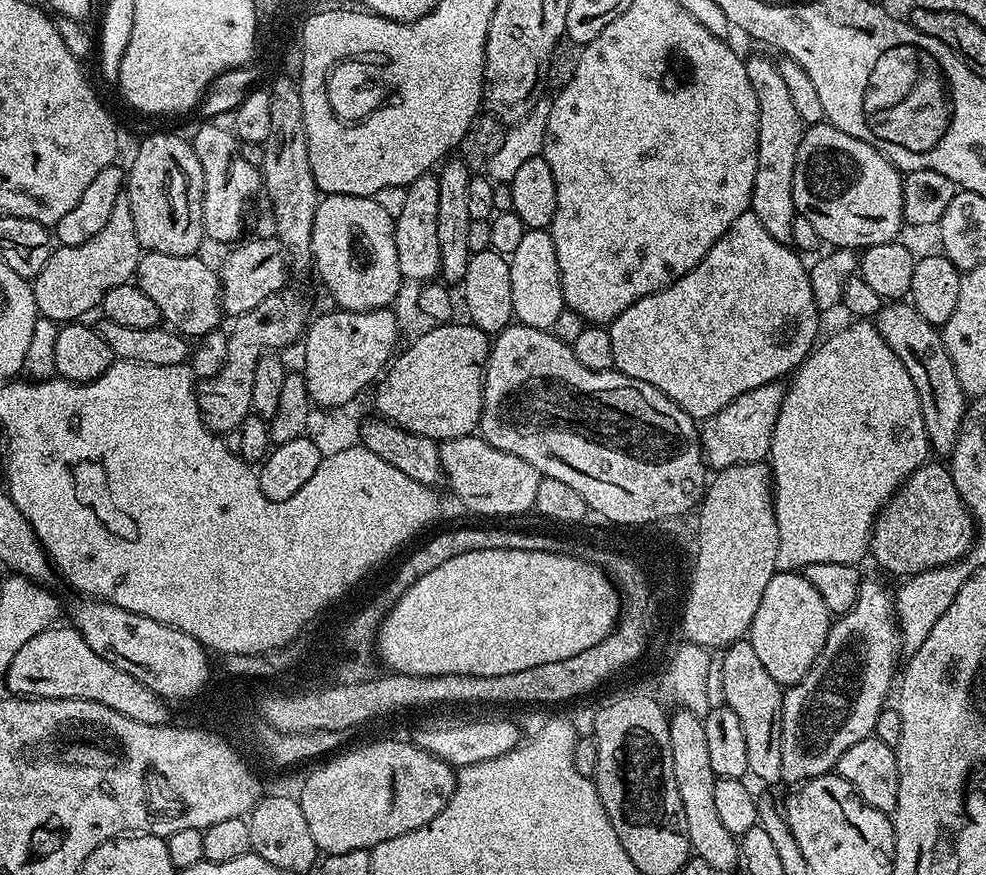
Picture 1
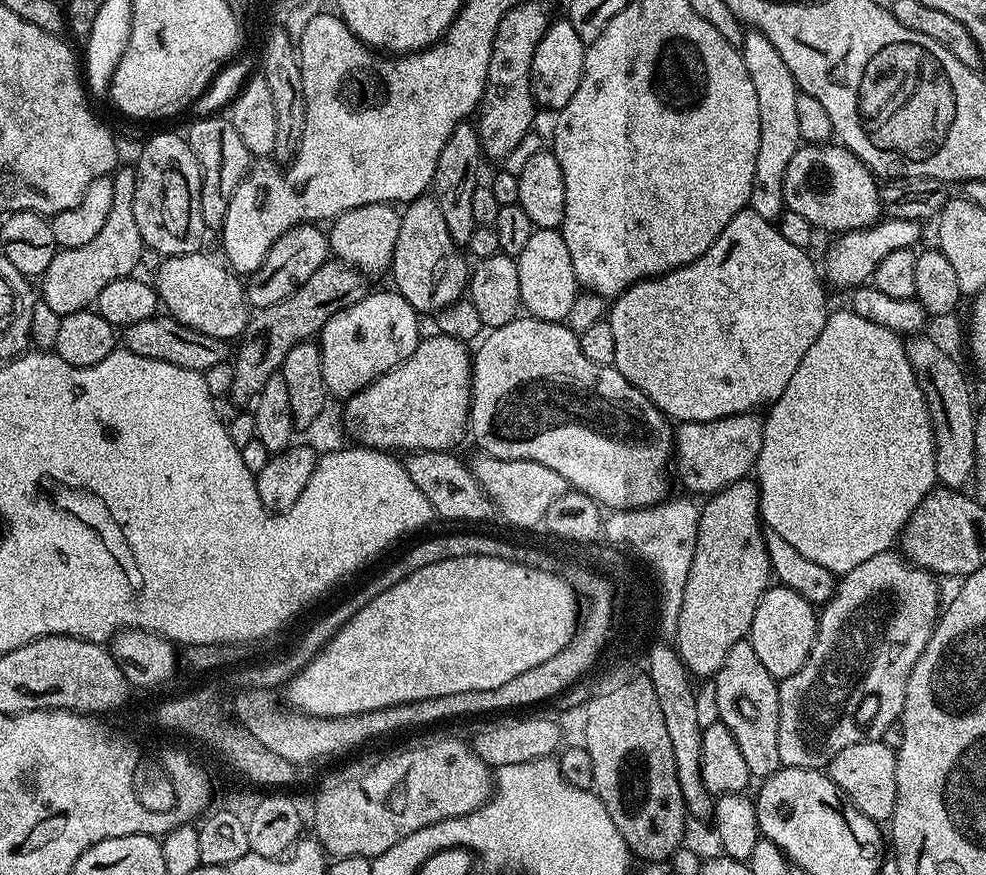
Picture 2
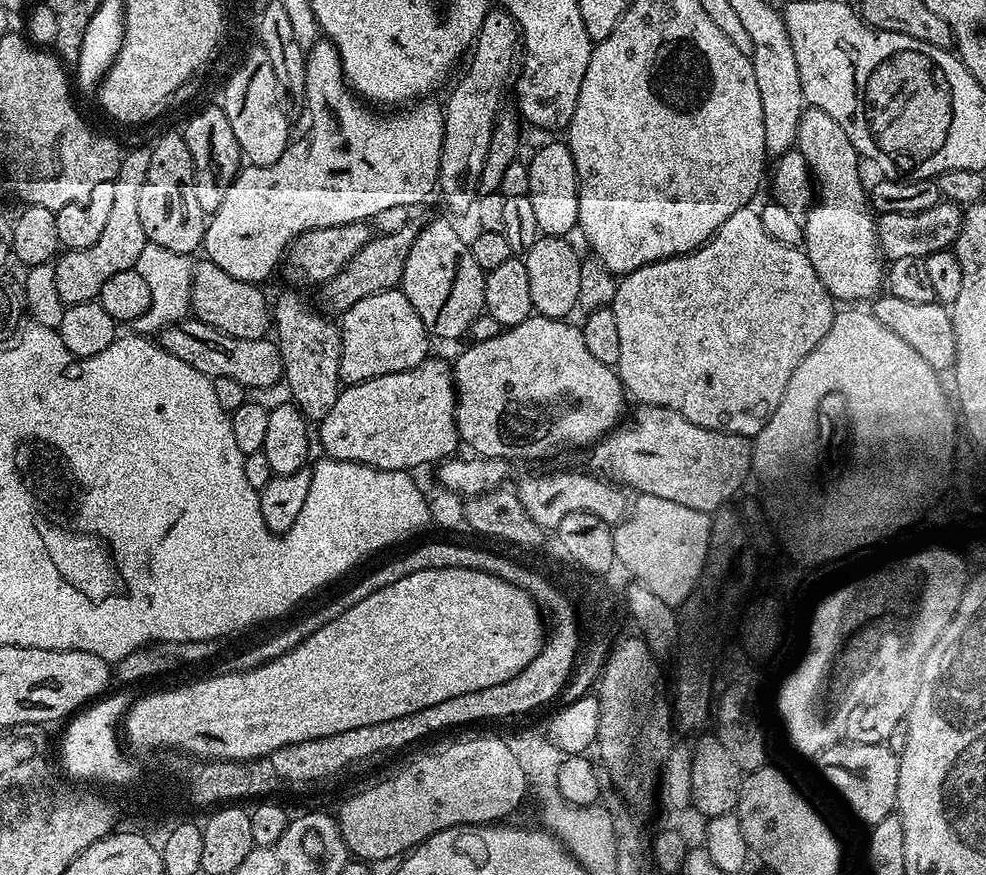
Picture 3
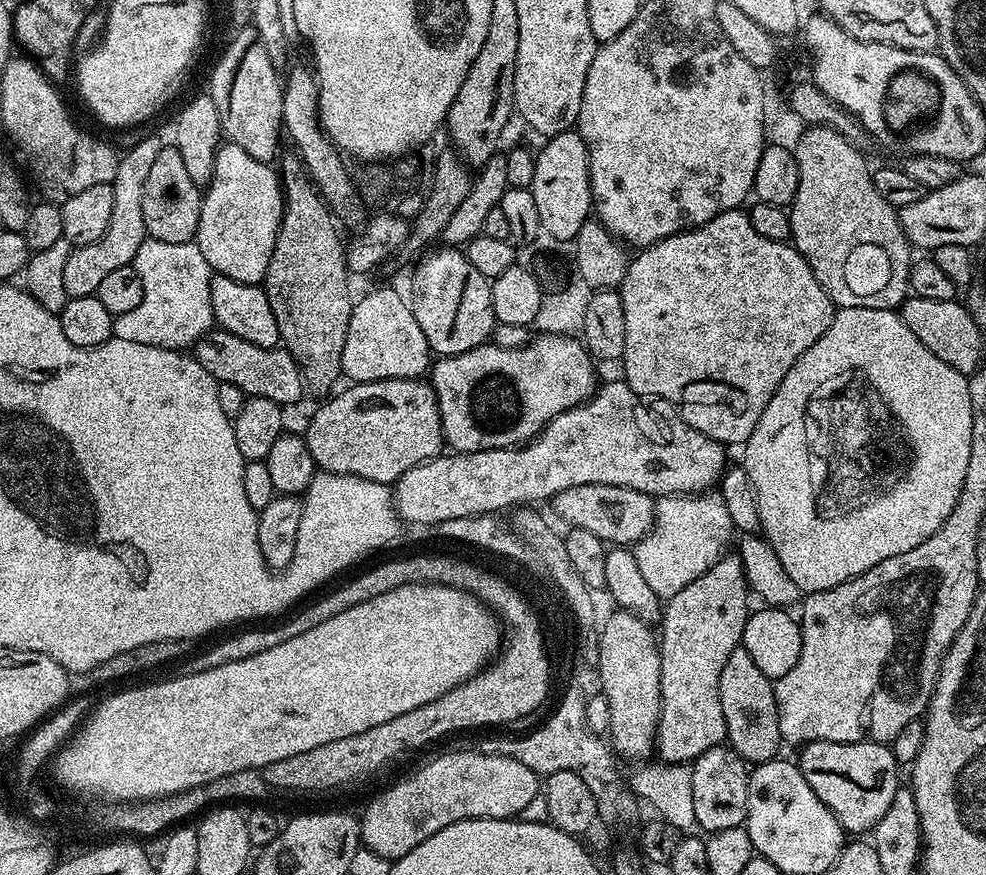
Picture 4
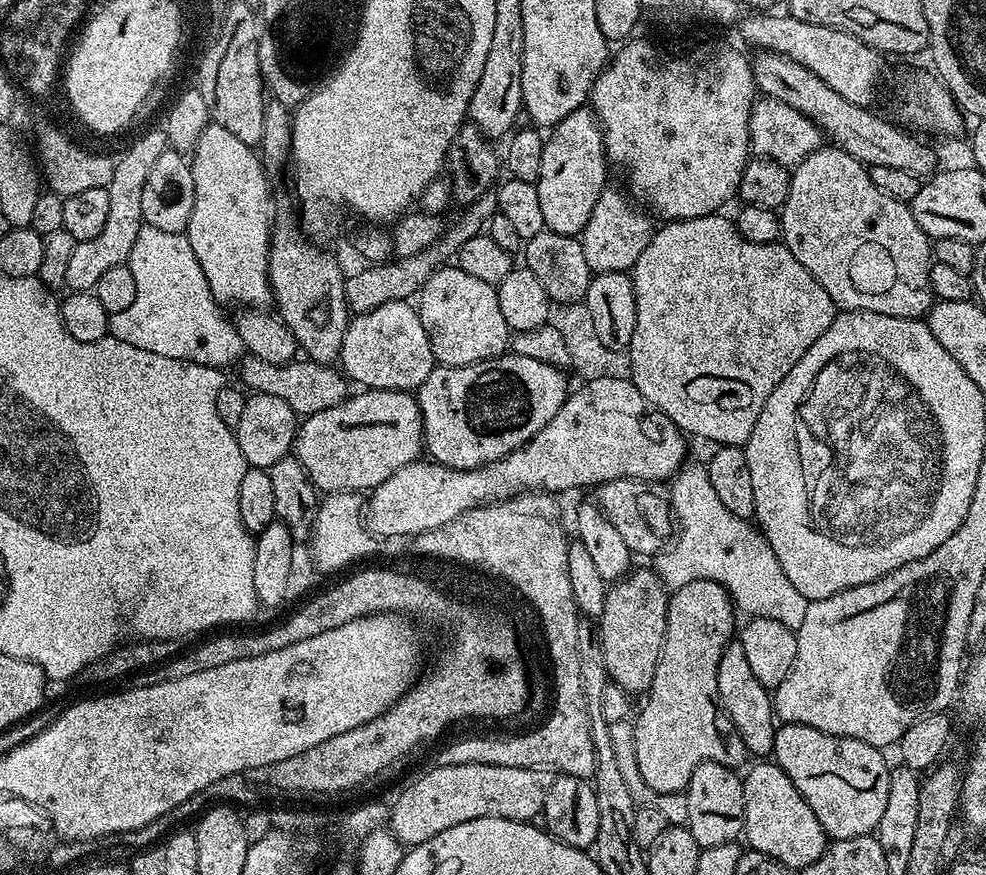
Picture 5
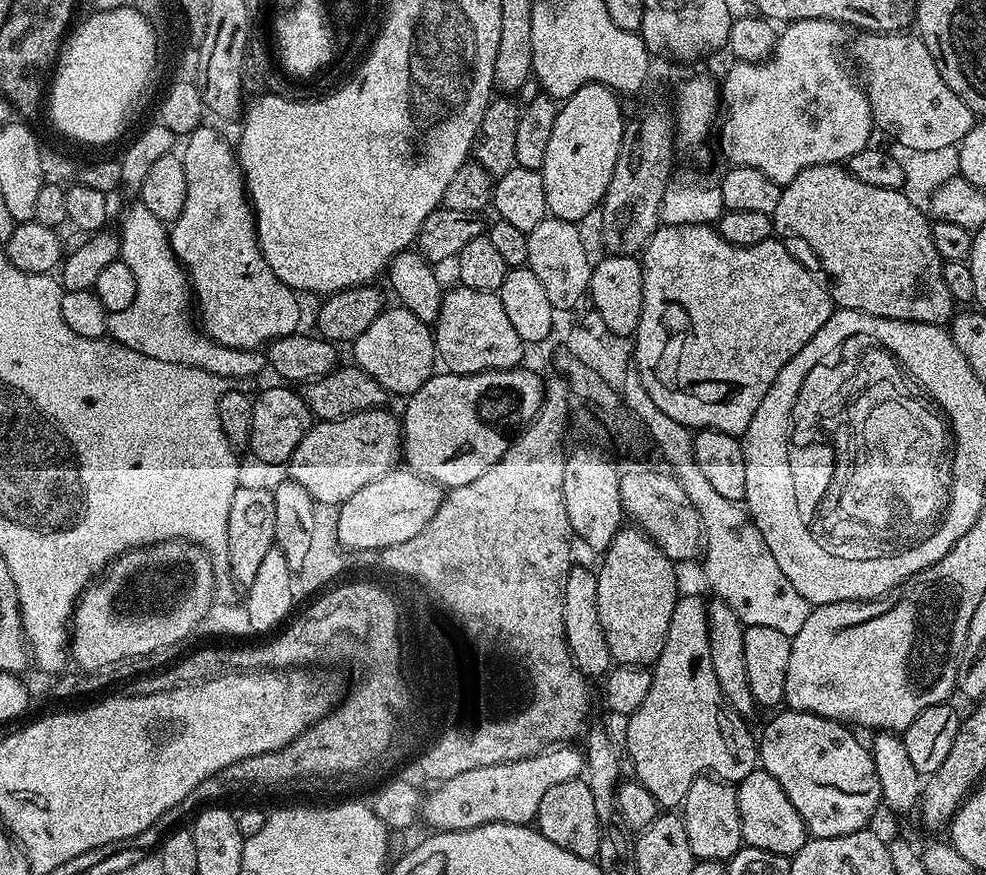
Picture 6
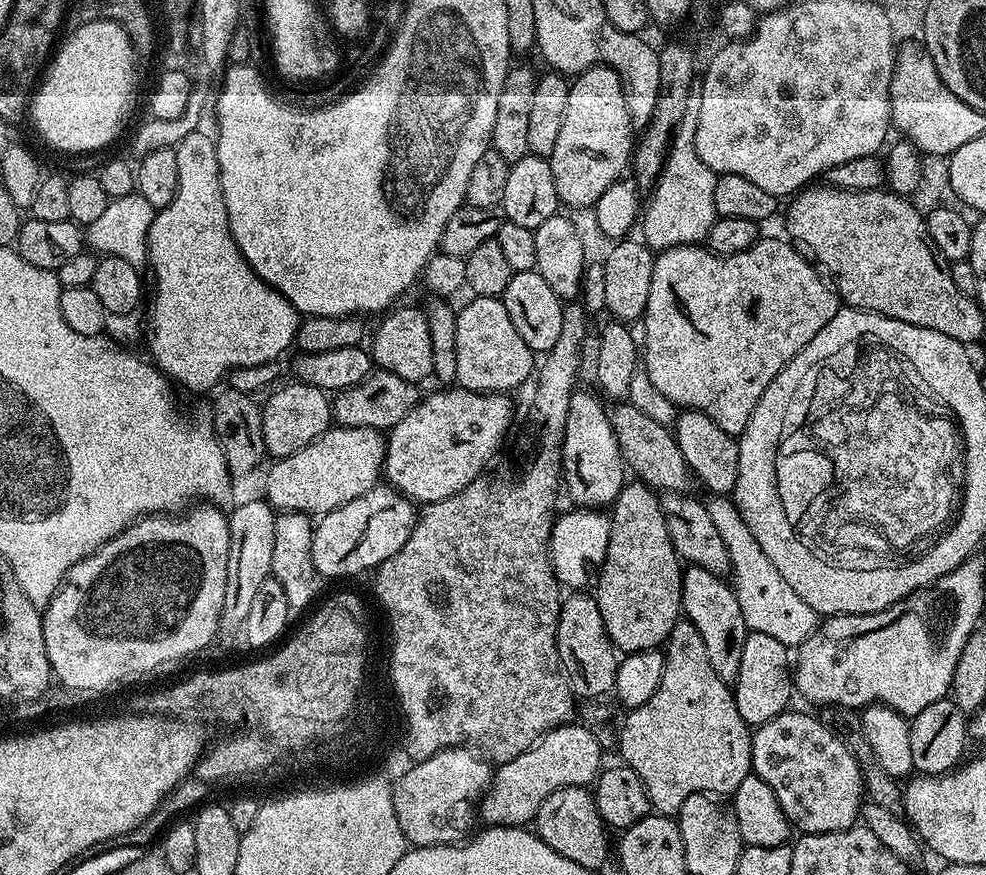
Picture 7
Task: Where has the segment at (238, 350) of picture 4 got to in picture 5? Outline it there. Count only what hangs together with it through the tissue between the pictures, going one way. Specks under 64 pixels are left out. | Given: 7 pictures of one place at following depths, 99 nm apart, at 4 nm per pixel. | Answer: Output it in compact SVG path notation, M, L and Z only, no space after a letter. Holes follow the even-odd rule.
M248 354L239 361L238 368L245 389L282 398L282 402L286 402L286 406L290 406L300 418L318 414L318 410L330 410L330 406L338 406L350 395L350 384L343 371L307 358L297 358L289 364L271 364Z

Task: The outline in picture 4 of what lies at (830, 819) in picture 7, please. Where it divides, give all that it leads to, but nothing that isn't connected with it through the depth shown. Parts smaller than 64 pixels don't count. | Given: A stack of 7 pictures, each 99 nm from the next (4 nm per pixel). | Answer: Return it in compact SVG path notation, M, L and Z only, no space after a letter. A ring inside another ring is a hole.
M811 740L799 752L800 772L806 778L810 790L814 790L818 798L822 798L834 818L838 818L838 822L844 827L845 833L875 829L882 814L886 814L886 809L890 807L890 802L894 802L896 789L902 784L901 769L891 747L871 740L853 744Z

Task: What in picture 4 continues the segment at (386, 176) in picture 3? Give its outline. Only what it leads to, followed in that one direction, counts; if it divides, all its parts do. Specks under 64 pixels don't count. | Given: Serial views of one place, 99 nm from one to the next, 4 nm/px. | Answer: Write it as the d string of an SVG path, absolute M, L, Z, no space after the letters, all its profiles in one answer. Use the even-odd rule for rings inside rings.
M231 142L221 143L216 149L212 178L208 181L200 202L200 217L194 237L213 273L234 278L243 284L259 285L266 274L266 266L270 262L270 254L274 250L283 217L284 190L277 169L272 166L250 166L246 150Z

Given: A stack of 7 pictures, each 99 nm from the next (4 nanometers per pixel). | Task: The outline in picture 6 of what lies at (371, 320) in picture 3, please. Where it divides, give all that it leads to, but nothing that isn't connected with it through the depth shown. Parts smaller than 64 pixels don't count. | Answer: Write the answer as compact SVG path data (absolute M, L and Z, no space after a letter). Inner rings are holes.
M402 306L385 307L374 322L359 336L357 340L351 341L352 356L355 367L360 368L374 382L378 382L385 392L395 394L401 398L407 398L417 392L429 378L434 375L437 367L438 357L436 355L436 341L434 332L429 325L424 324L410 310Z

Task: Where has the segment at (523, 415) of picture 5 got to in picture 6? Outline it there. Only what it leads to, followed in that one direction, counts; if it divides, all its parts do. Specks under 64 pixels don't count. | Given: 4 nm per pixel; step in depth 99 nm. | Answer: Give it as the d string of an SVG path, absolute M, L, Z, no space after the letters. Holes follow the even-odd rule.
M527 367L507 368L506 370L490 370L489 372L479 372L478 374L470 374L463 376L457 372L441 371L439 374L432 375L425 384L420 387L417 392L407 397L404 408L404 416L402 415L402 460L411 472L418 473L422 478L433 480L445 490L451 490L458 486L466 486L466 482L474 482L474 478L479 478L481 474L486 474L486 470L490 470L490 466L494 466L494 462L498 462L498 458L502 458L502 454L506 454L506 450L511 446L513 440L527 428L528 423L538 414L538 410L544 401L544 380L536 372L527 372Z

